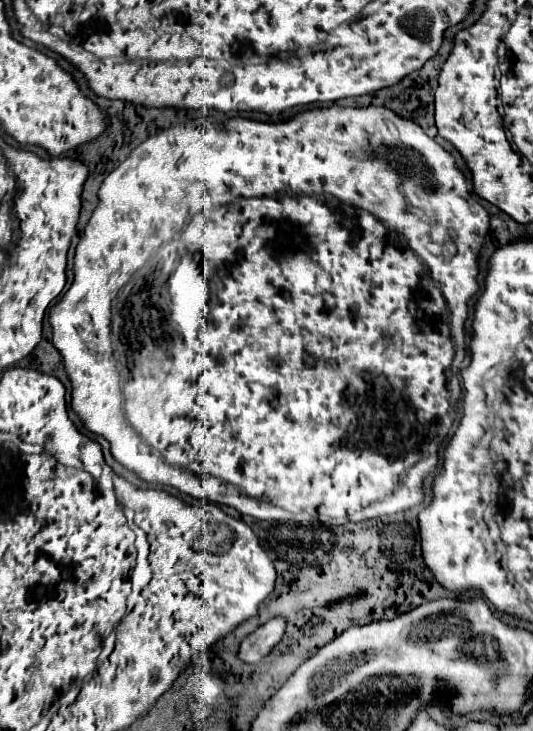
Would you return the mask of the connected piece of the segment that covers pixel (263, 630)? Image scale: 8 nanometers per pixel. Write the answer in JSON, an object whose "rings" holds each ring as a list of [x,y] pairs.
{"rings":[[[281,617],[271,619],[269,623],[255,629],[249,637],[243,639],[237,657],[243,663],[259,663],[273,649],[273,645],[281,641],[283,631],[285,631],[285,621]]]}

